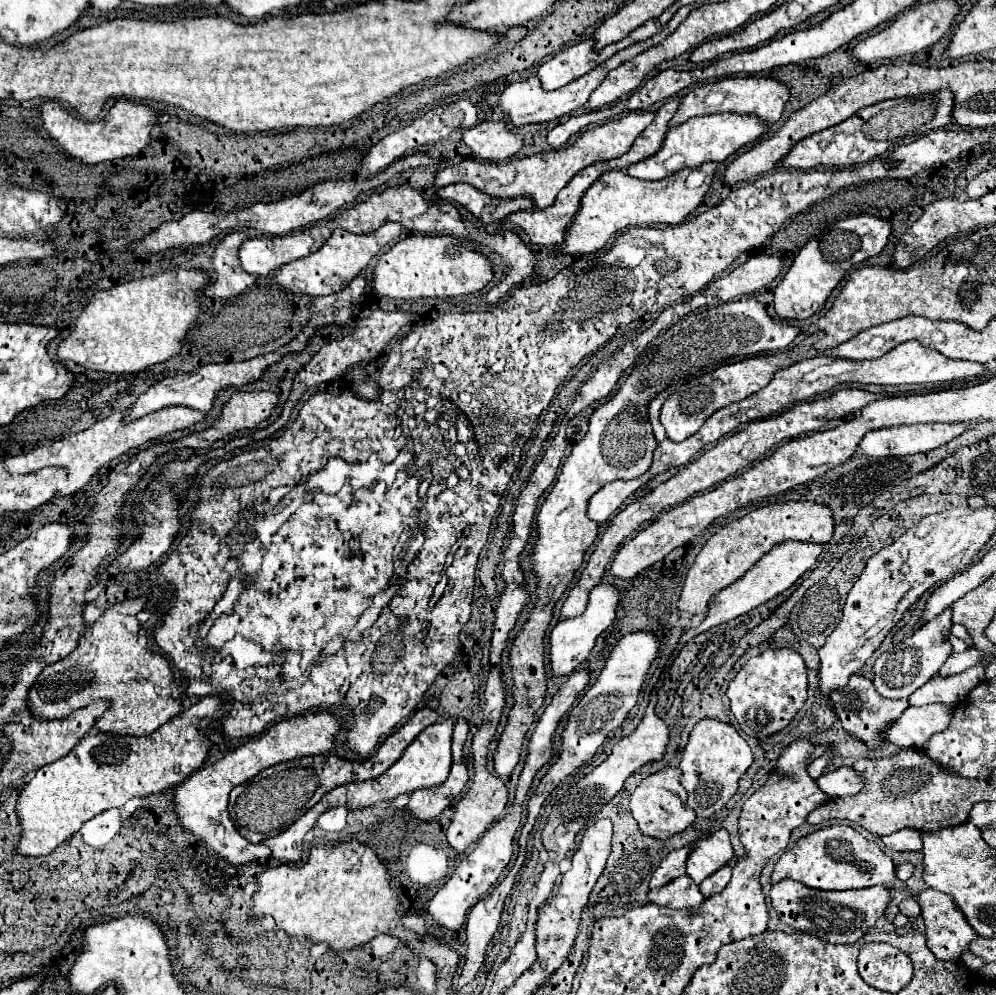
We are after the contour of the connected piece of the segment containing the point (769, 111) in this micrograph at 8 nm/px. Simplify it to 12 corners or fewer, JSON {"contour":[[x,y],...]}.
{"contour":[[769,77],[691,89],[671,127],[697,115],[753,113],[775,123],[791,93]]}

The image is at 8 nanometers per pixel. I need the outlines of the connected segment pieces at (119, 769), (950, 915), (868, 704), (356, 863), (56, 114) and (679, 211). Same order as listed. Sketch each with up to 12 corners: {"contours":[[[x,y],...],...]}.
{"contours":[[[203,697],[145,737],[87,735],[17,803],[17,851],[183,783],[209,755]],[[917,895],[927,945],[959,959],[977,937],[951,895]],[[863,675],[833,693],[841,727],[871,749],[909,701],[881,697]],[[357,839],[259,877],[253,911],[337,953],[413,939]],[[119,99],[85,121],[49,101],[47,133],[83,163],[139,155],[161,111]],[[691,169],[659,181],[609,171],[581,199],[563,253],[595,253],[627,227],[683,223],[705,201]]]}

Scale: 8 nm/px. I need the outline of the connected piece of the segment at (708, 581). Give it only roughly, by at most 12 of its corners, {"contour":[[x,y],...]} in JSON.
{"contour":[[815,501],[759,507],[715,533],[687,573],[679,609],[713,595],[787,539],[827,543]]}

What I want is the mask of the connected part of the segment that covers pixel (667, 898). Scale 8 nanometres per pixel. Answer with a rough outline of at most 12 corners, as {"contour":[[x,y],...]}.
{"contour":[[687,875],[649,893],[669,909],[697,909],[705,899]]}

